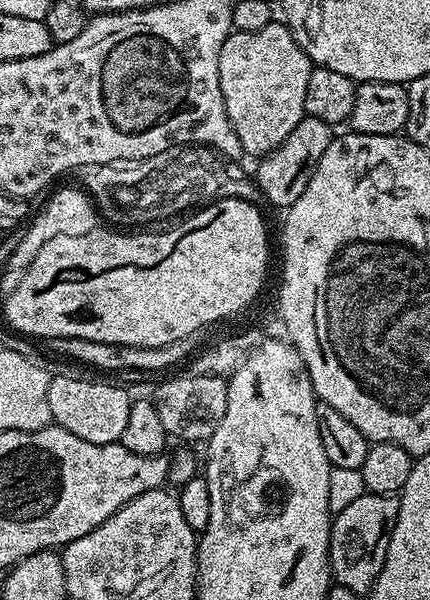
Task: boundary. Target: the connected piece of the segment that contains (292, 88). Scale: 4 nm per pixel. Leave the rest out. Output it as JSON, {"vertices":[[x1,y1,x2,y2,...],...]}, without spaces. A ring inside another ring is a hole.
{"vertices":[[285,22,268,24,263,30,234,30,229,33,227,42,223,42,223,50,219,50,219,90,223,90,223,106,227,106,227,118,231,118,235,134,239,134,246,157,260,158,274,152,305,116,307,78,313,73,314,65,301,48,301,40,293,35,294,29]]}

